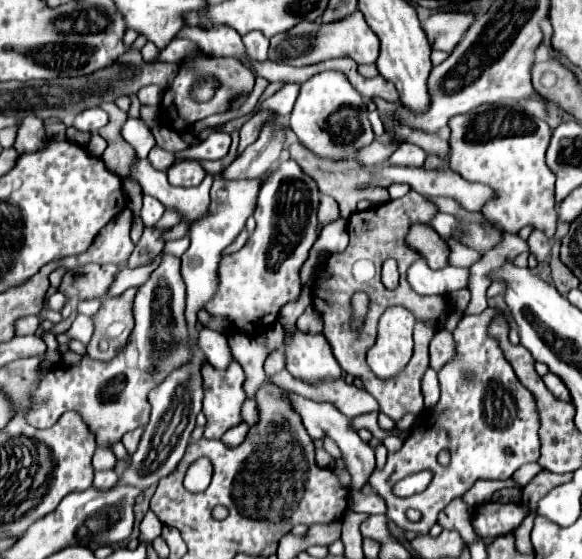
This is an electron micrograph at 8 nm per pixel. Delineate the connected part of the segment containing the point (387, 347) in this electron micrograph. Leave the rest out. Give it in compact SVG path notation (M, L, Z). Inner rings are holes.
M391 306L379 320L377 342L367 352L367 364L379 378L393 378L411 360L417 318L405 308Z

